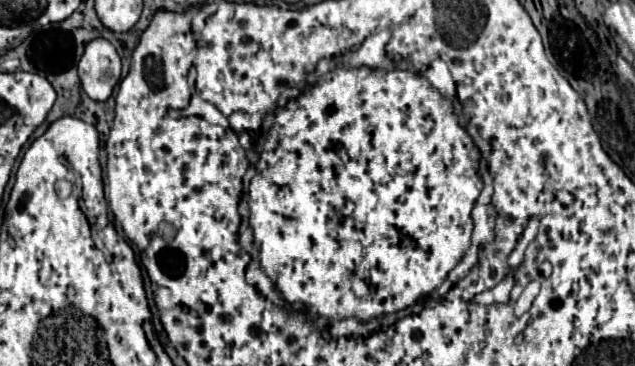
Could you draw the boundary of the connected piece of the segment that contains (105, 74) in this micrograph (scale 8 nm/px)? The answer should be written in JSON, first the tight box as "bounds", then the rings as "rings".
{"bounds":[79,39,121,101],"rings":[[[93,39],[87,43],[79,61],[79,77],[83,91],[93,101],[107,101],[121,81],[121,57],[107,39]]]}

